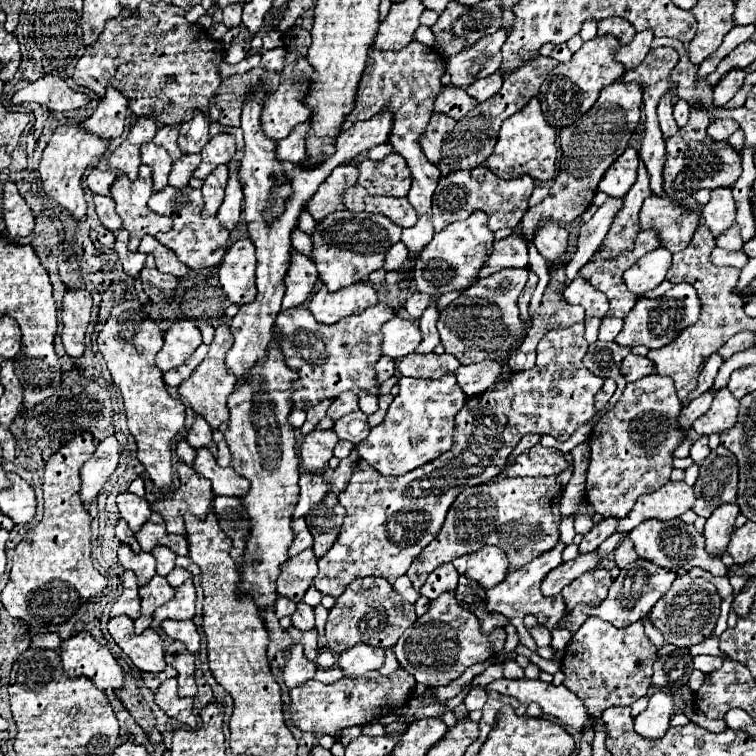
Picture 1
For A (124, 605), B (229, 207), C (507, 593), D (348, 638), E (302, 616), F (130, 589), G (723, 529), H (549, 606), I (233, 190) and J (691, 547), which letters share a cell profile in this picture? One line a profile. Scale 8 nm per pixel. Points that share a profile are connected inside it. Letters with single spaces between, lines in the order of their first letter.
A F
B I
C H
D
E
G
J

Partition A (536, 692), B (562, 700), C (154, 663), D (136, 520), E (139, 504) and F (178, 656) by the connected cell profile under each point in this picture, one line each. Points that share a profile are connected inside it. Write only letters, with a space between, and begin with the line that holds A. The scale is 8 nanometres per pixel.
A B
C
D E
F

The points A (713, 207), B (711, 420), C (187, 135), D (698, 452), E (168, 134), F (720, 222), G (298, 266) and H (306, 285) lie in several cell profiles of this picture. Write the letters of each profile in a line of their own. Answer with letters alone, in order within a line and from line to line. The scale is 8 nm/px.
A F
B
C
D
E
G H

